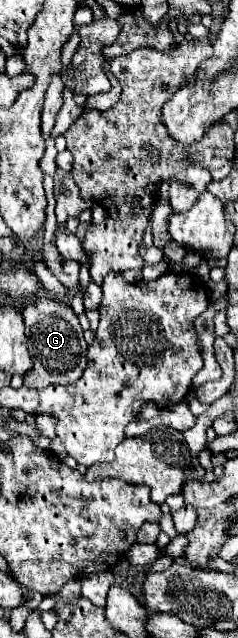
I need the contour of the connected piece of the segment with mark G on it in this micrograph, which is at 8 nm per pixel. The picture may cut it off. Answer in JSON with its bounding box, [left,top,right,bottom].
[22,297,88,389]

